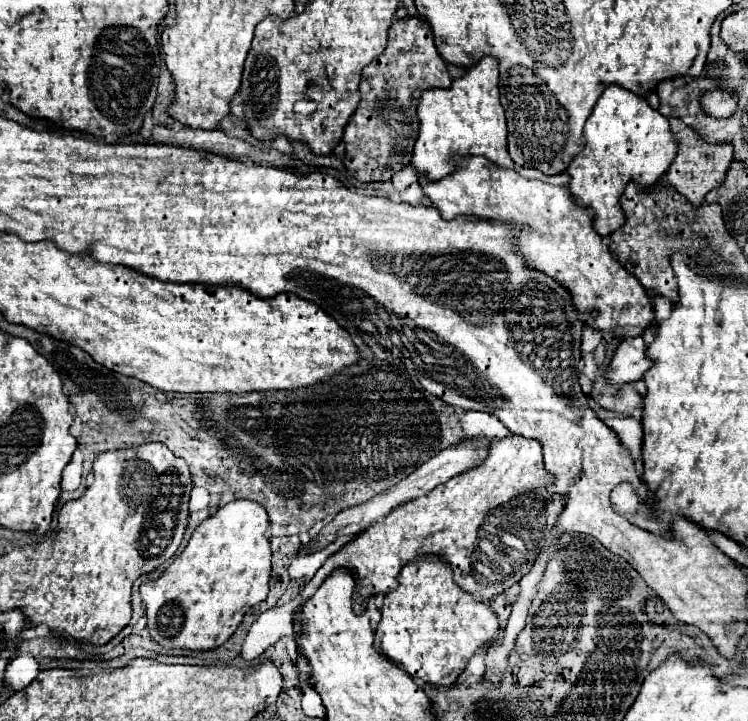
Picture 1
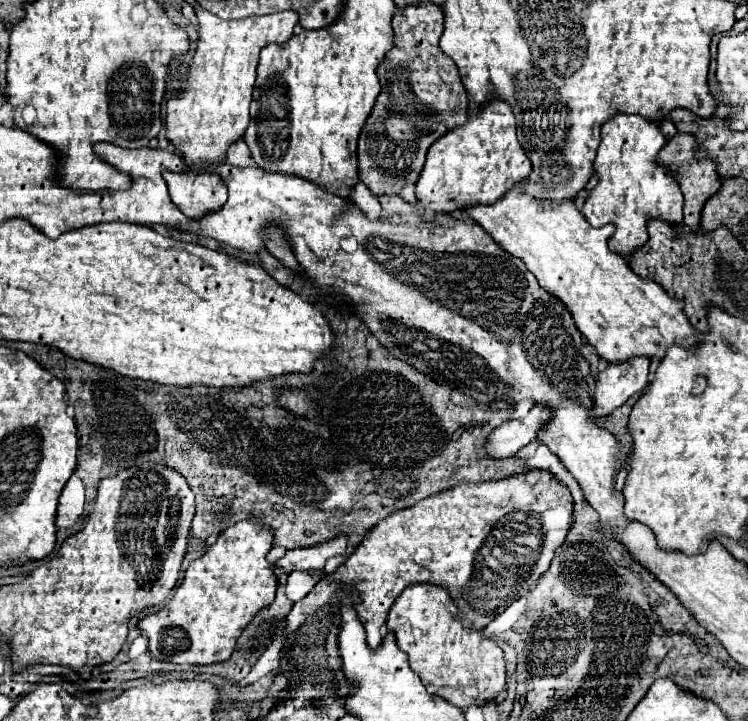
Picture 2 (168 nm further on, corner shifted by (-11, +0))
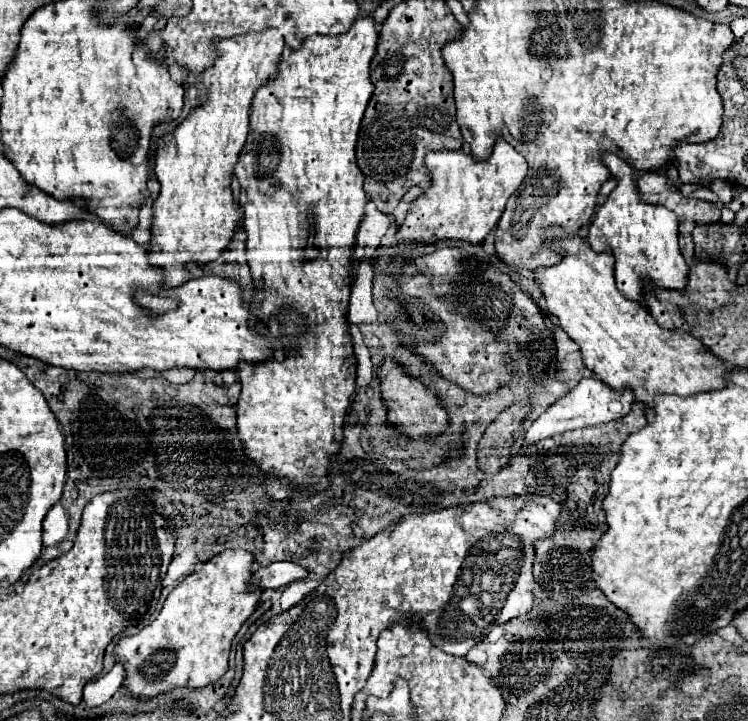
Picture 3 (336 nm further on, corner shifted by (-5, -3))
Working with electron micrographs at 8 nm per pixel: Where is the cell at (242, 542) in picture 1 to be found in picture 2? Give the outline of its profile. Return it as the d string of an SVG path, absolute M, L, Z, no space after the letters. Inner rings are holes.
M239 521L219 535L217 543L189 565L173 599L155 611L155 615L145 615L137 623L141 633L147 635L151 657L187 665L227 661L247 623L275 599L277 577L265 559L271 545L271 531L259 527L255 521Z

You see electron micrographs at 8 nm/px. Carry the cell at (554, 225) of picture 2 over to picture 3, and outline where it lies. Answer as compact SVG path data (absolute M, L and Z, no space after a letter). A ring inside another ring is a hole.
M563 232L563 236L547 238L543 244L553 250L563 250L563 258L555 266L535 268L535 282L543 292L547 312L557 316L559 326L579 344L585 366L593 370L603 382L617 390L631 388L635 392L635 400L647 406L653 406L653 394L657 392L691 396L723 386L723 372L727 370L725 364L701 342L697 342L695 336L689 336L681 330L661 328L641 302L629 300L617 290L613 278L613 254L609 254L609 250L595 252L587 240L569 232Z

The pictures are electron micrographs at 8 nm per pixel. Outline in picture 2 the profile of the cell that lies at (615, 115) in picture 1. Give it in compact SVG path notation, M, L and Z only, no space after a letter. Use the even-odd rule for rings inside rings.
M615 115L601 127L601 143L597 149L595 159L595 173L599 177L599 185L589 193L589 199L585 201L583 215L591 223L591 227L603 227L607 223L615 225L615 233L609 239L611 251L617 255L629 257L635 249L643 247L647 243L647 221L651 219L663 219L665 223L671 223L675 227L681 227L683 223L683 193L679 191L677 181L667 173L667 167L661 167L655 163L657 153L665 145L665 137L661 135L661 129L657 123L649 123L641 115Z

